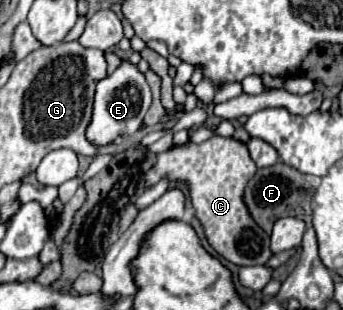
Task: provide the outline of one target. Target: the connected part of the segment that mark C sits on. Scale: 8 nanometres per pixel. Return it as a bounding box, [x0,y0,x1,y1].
[147,136,273,266]

